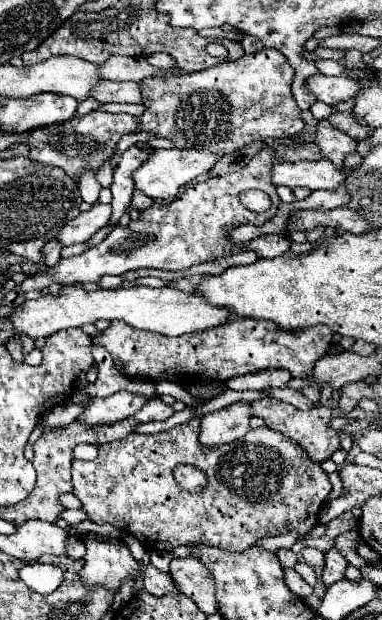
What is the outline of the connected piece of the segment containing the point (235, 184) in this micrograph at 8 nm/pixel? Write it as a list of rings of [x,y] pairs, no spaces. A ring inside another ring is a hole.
[[[262,148],[252,160],[242,166],[238,172],[228,176],[208,178],[184,188],[174,200],[168,204],[152,204],[146,210],[140,210],[136,220],[130,220],[128,226],[116,226],[102,244],[82,252],[80,256],[72,256],[68,260],[60,260],[54,268],[46,268],[36,276],[30,276],[22,282],[22,290],[42,290],[48,288],[52,282],[58,284],[74,284],[74,282],[100,282],[104,274],[124,274],[128,270],[140,268],[158,268],[158,270],[188,270],[196,264],[204,264],[216,260],[220,256],[232,256],[244,250],[248,242],[232,242],[230,234],[234,228],[252,224],[262,228],[270,222],[282,204],[280,196],[276,194],[276,186],[270,182],[272,168],[274,168],[276,152],[272,148]],[[250,188],[264,190],[272,198],[272,208],[268,216],[258,216],[246,210],[238,202],[238,194]]]

